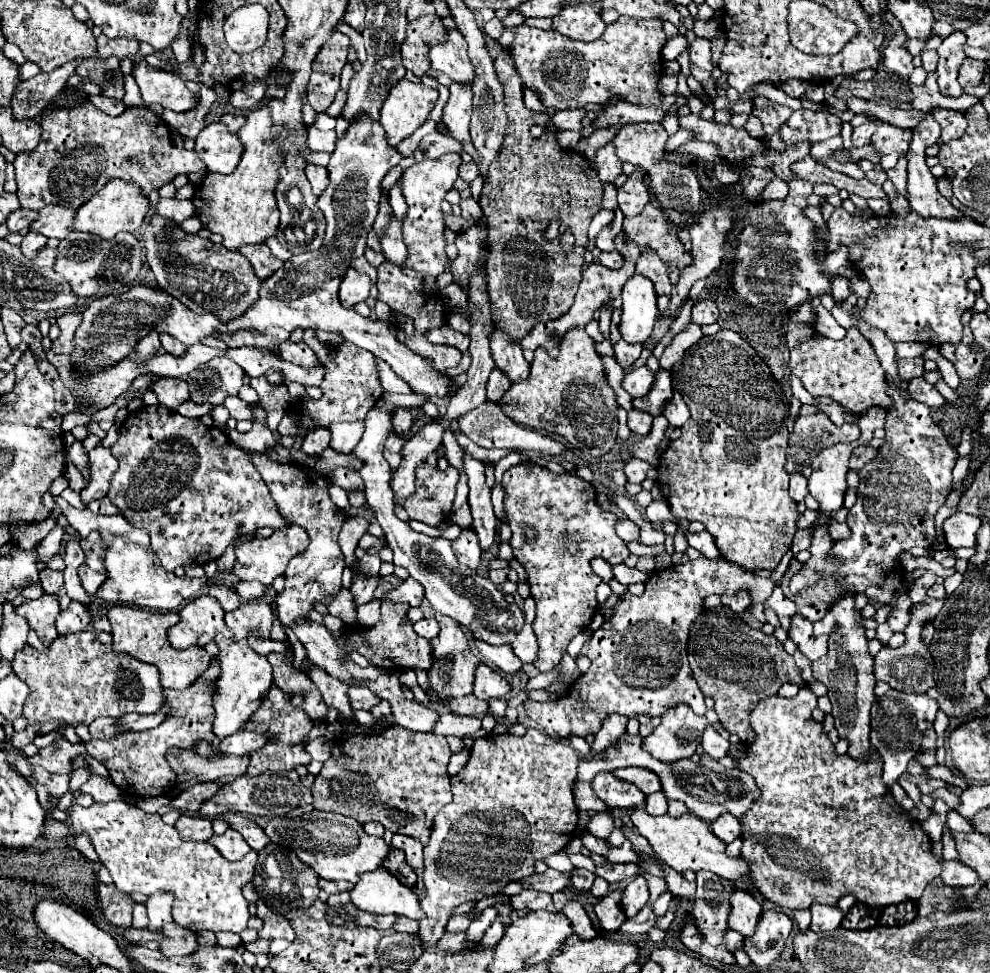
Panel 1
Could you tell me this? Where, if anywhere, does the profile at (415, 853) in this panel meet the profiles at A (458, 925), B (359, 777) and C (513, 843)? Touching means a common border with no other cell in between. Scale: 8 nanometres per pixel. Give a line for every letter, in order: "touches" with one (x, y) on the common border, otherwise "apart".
A: apart
B: touches (410, 836)
C: touches (423, 858)

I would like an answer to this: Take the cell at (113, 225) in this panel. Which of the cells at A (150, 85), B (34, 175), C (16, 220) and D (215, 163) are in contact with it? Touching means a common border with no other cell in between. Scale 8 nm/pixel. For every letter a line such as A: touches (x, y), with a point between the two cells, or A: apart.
A: apart
B: touches (108, 182)
C: apart
D: apart

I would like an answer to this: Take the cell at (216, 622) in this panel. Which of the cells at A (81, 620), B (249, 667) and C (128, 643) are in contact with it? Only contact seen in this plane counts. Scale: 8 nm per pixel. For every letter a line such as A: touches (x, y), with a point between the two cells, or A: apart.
A: apart
B: touches (223, 635)
C: touches (170, 642)

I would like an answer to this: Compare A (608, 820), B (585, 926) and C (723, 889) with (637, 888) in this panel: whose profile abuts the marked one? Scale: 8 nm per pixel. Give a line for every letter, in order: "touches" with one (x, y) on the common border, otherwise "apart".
A: apart
B: apart
C: apart

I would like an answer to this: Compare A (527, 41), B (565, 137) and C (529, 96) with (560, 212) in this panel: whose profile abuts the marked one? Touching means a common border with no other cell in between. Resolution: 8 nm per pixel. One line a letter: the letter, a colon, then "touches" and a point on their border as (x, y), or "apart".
A: touches (515, 67)
B: touches (559, 144)
C: touches (527, 107)

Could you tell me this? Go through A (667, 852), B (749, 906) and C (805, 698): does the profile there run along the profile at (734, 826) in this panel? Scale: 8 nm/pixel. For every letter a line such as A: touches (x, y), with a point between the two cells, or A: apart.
A: touches (716, 835)
B: apart
C: touches (741, 827)

